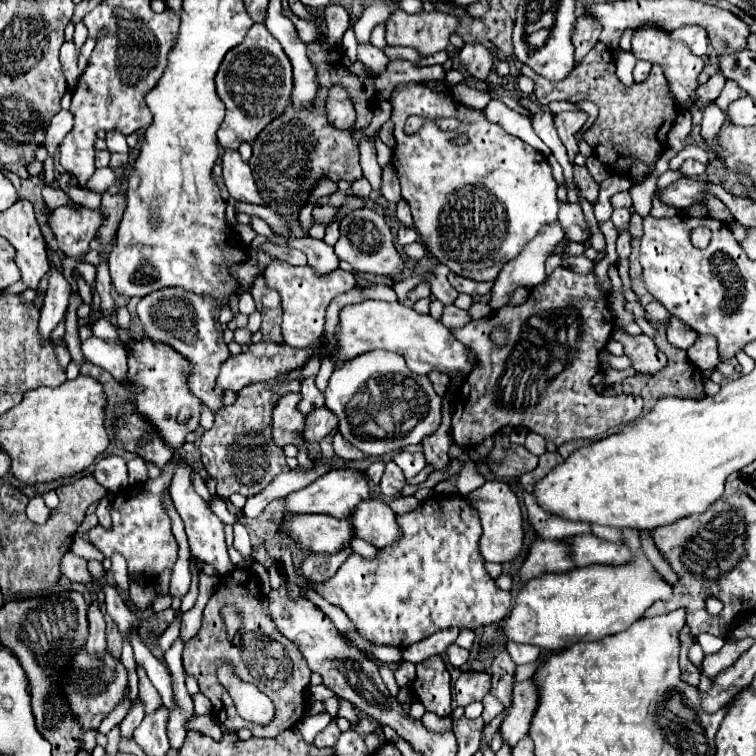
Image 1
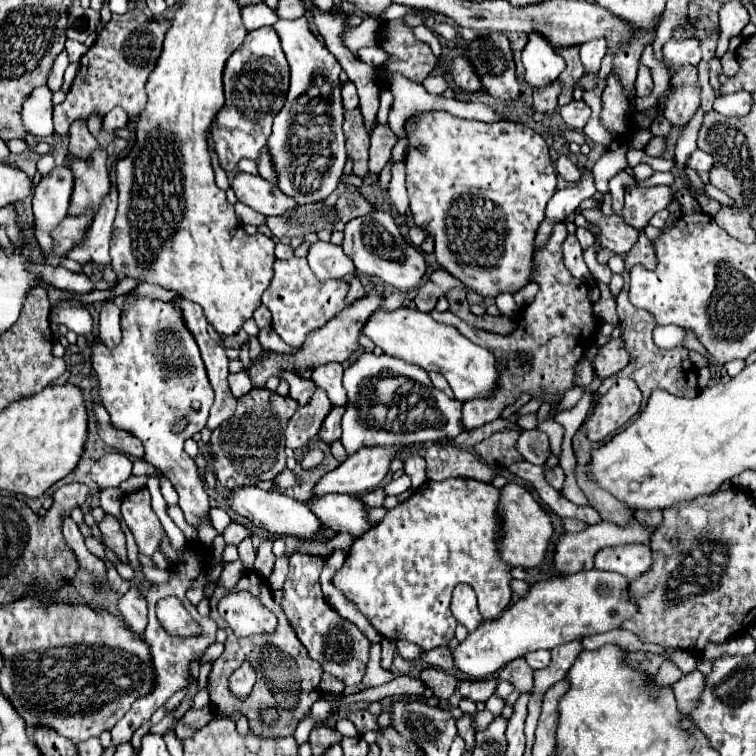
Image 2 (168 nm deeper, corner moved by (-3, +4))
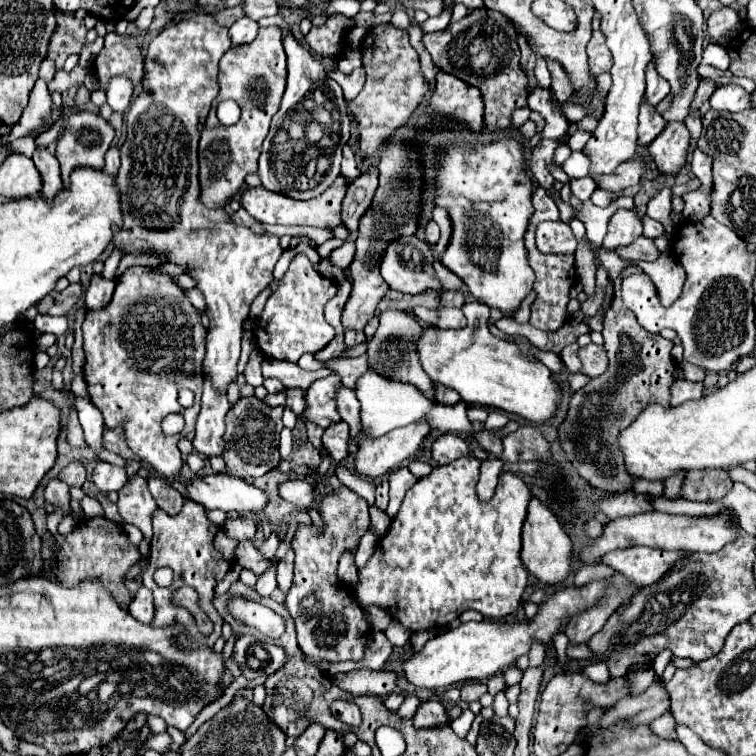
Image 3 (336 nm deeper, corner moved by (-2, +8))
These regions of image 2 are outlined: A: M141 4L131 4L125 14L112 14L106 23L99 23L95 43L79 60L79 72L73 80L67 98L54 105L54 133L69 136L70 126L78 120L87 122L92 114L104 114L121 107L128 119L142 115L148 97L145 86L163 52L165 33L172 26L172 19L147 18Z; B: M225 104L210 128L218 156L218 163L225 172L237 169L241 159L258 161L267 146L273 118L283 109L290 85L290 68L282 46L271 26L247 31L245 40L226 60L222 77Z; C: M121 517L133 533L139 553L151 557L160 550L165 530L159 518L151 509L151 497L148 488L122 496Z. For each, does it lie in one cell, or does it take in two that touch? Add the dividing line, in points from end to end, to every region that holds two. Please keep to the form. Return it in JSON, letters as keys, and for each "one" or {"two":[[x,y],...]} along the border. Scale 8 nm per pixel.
{"A":"one","B":"one","C":"one"}

